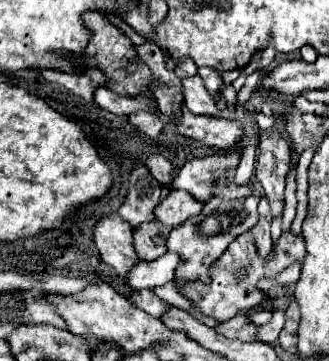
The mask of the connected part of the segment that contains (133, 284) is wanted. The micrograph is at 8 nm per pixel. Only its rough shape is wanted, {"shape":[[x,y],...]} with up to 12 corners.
{"shape":[[178,254],[154,262],[138,260],[128,274],[132,290],[172,282]]}

